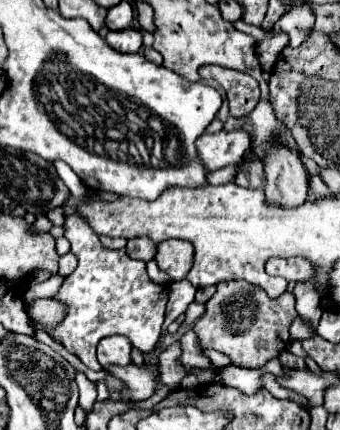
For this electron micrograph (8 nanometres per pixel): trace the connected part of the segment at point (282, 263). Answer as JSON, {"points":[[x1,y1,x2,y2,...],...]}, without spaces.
{"points":[[270,258,270,262,266,262,266,272,272,276,284,276,292,282,302,282,314,274,314,266,304,258]]}

